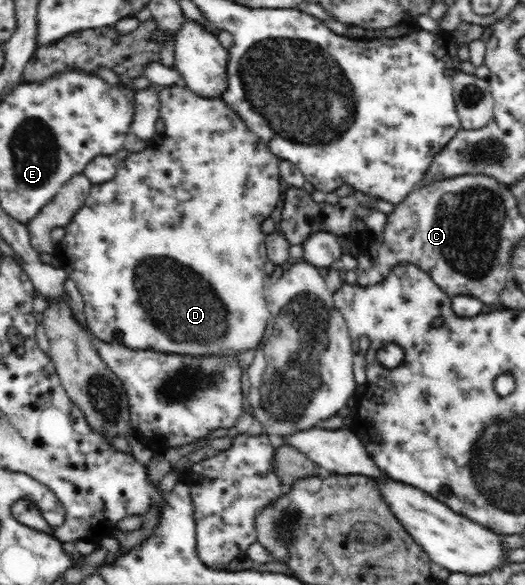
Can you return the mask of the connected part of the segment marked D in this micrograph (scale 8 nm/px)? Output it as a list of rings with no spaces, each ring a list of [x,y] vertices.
[[[182,84],[159,87],[157,94],[160,102],[159,117],[162,117],[165,123],[165,131],[163,132],[164,139],[162,139],[162,143],[160,143],[159,146],[154,147],[148,145],[137,154],[129,153],[126,158],[124,158],[122,161],[119,161],[118,168],[116,169],[117,173],[116,176],[114,176],[114,179],[106,181],[102,184],[93,184],[91,186],[86,202],[84,202],[84,205],[82,205],[78,211],[76,211],[76,215],[74,215],[72,221],[70,221],[70,223],[64,227],[64,230],[66,230],[66,235],[54,247],[54,253],[60,258],[62,264],[70,262],[72,263],[73,269],[76,269],[76,271],[81,273],[81,275],[72,275],[72,277],[76,279],[76,283],[78,283],[78,290],[84,299],[84,314],[87,329],[100,341],[104,341],[106,343],[113,343],[116,341],[117,343],[121,343],[124,345],[124,347],[130,349],[152,349],[164,353],[190,353],[192,356],[210,355],[210,353],[236,353],[236,356],[238,356],[246,349],[256,349],[257,345],[261,342],[262,336],[264,335],[266,321],[270,317],[270,311],[266,306],[266,290],[270,281],[265,270],[265,265],[267,262],[267,247],[265,239],[267,235],[262,232],[261,226],[266,219],[271,217],[271,213],[274,211],[274,209],[276,209],[278,202],[282,201],[284,191],[283,186],[279,183],[281,181],[281,174],[279,171],[280,159],[274,155],[274,153],[270,152],[268,146],[260,139],[260,137],[257,136],[256,133],[251,131],[251,129],[245,124],[245,121],[228,104],[226,104],[224,100],[220,98],[202,97],[200,94],[190,91],[190,89],[184,87]]]

